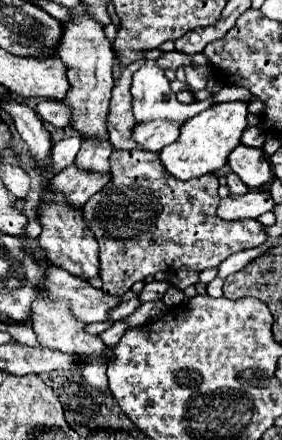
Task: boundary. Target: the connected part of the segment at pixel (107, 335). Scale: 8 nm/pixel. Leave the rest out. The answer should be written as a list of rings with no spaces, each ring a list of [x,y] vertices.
[[[115,322],[109,330],[105,330],[105,332],[101,332],[99,334],[99,338],[111,348],[111,346],[115,346],[119,340],[121,340],[121,336],[125,334],[125,330],[127,330],[129,326],[127,324],[123,324],[123,322]]]

